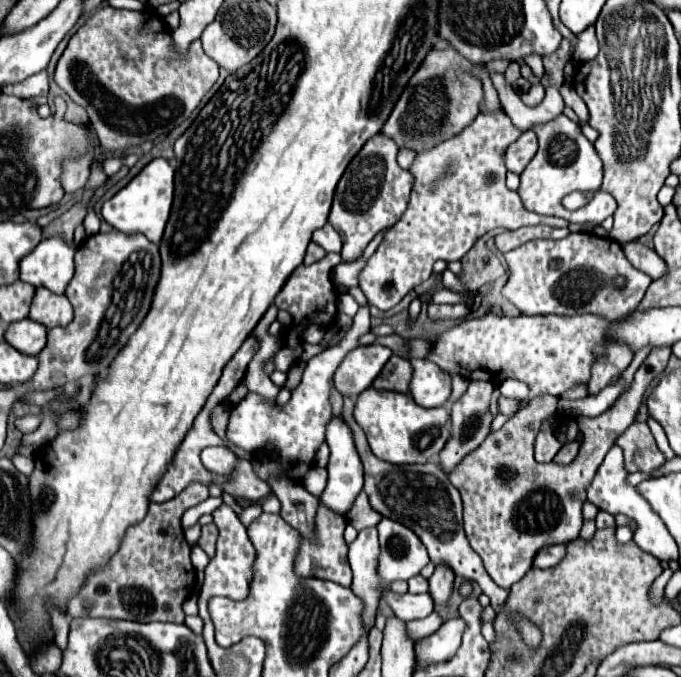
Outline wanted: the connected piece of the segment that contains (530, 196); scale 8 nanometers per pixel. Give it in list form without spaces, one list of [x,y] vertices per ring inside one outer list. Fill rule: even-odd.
[[[559,114],[557,118],[535,124],[531,128],[537,138],[539,138],[539,150],[533,156],[533,160],[527,164],[527,168],[521,172],[521,186],[517,194],[521,196],[523,204],[531,212],[539,214],[551,214],[551,216],[561,216],[567,222],[573,224],[601,224],[605,218],[615,214],[615,198],[601,188],[601,178],[603,178],[603,164],[601,158],[597,156],[593,144],[583,136],[581,126],[567,118],[565,114]],[[571,192],[591,192],[591,200],[579,208],[579,210],[567,210],[561,200],[571,194]]]

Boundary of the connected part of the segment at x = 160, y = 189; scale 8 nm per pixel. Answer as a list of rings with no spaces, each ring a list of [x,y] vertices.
[[[157,158],[149,162],[123,190],[119,190],[111,200],[107,200],[103,204],[101,214],[119,232],[125,232],[125,234],[141,232],[151,242],[159,244],[161,234],[165,230],[165,222],[169,220],[169,214],[171,214],[173,192],[175,192],[175,170],[167,160]]]

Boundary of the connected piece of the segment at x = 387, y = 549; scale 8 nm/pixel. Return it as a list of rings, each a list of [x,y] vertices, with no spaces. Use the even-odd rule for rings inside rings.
[[[383,518],[377,524],[377,530],[381,544],[377,572],[383,584],[391,584],[393,580],[409,580],[429,564],[425,546],[409,528]]]

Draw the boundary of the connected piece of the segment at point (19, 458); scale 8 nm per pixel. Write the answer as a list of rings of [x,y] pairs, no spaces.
[[[16,454],[12,457],[12,462],[14,466],[19,470],[19,472],[29,476],[35,467],[35,462],[33,457],[26,457],[20,454]]]

